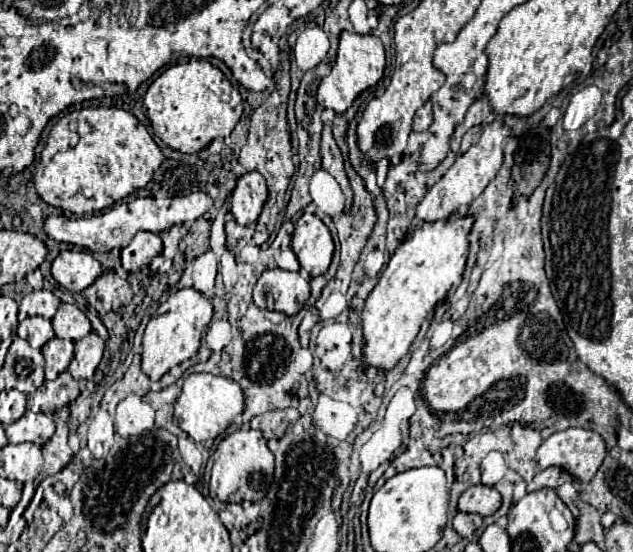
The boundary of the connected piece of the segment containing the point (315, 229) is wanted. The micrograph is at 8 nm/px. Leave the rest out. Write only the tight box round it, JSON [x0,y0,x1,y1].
[292,213,334,277]

